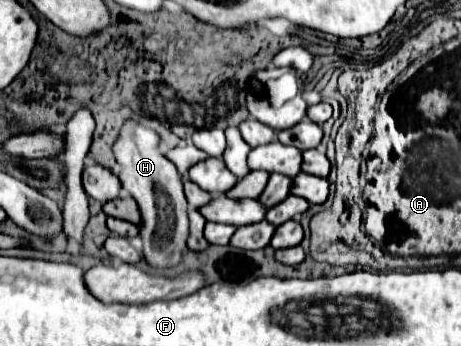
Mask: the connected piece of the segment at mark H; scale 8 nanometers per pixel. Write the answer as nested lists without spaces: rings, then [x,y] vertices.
[[[126,119],[120,125],[120,133],[112,145],[112,151],[114,151],[118,165],[122,167],[118,175],[122,187],[140,205],[140,213],[142,213],[140,237],[142,237],[142,251],[144,251],[146,261],[152,267],[170,267],[180,261],[180,253],[182,249],[186,249],[188,203],[182,191],[180,173],[176,165],[172,165],[172,161],[168,161],[168,157],[160,151],[160,143],[162,139],[154,129],[134,119]]]

